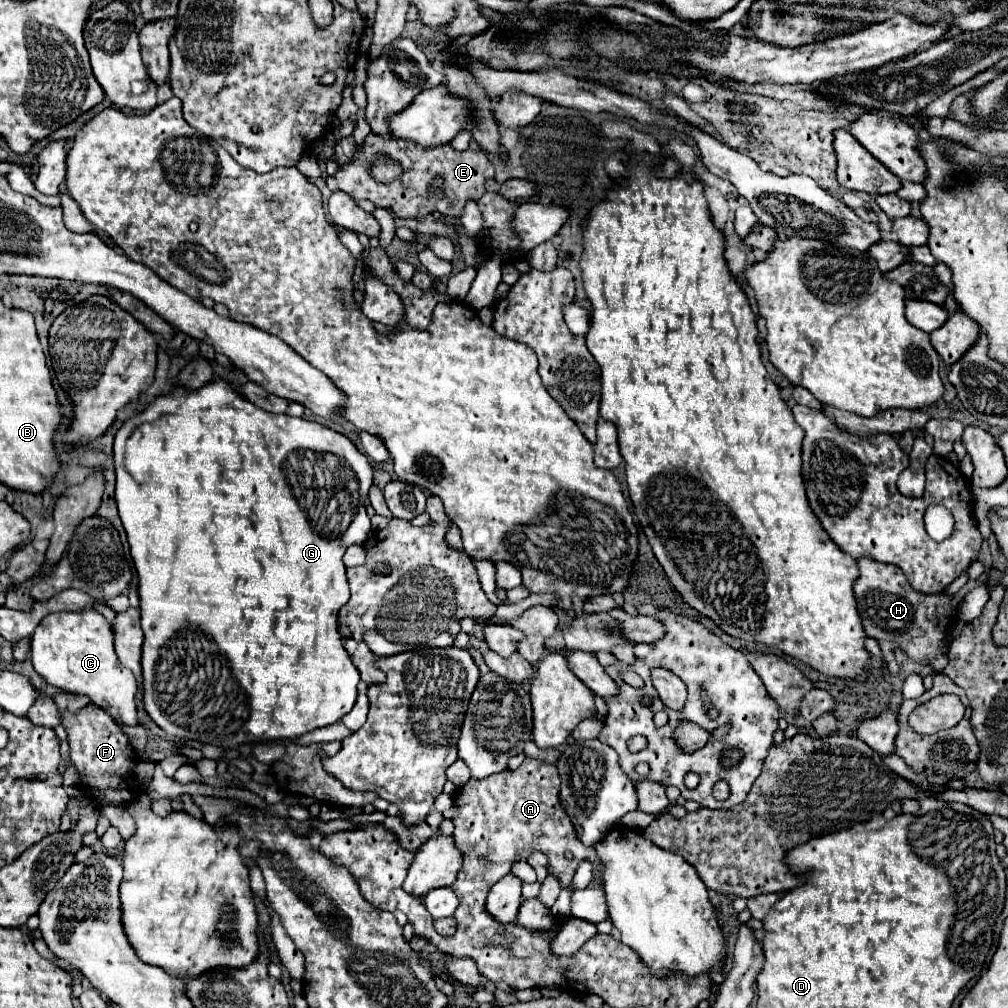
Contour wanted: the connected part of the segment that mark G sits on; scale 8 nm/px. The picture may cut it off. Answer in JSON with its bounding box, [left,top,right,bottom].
[115,382,373,748]

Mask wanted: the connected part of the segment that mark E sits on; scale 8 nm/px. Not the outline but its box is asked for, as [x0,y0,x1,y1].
[327,134,495,218]

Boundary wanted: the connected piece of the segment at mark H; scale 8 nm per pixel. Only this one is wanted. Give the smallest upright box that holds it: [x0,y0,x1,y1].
[855,558,957,672]

